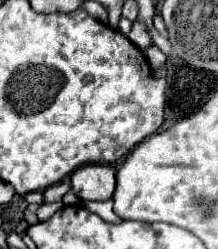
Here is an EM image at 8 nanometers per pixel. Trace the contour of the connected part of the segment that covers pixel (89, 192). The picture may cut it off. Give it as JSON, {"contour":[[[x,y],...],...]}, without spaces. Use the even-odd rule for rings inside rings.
{"contour":[[[84,165],[70,177],[70,187],[84,201],[106,201],[116,187],[116,169],[112,165]]]}

